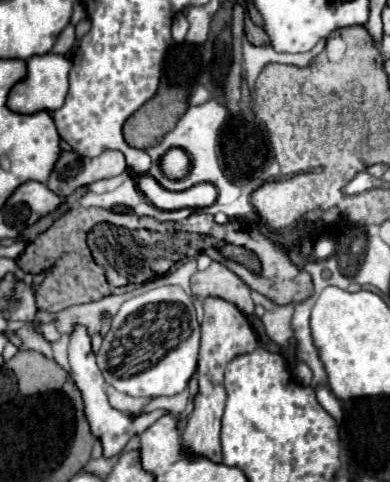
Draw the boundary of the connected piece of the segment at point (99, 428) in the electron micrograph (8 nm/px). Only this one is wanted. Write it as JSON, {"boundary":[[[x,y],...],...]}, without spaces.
{"boundary":[[[76,328],[74,334],[70,336],[70,348],[68,348],[68,358],[70,358],[70,376],[76,384],[76,388],[80,390],[82,394],[82,400],[84,400],[84,416],[90,424],[90,430],[92,434],[102,442],[102,456],[104,458],[114,458],[118,454],[122,454],[124,446],[128,444],[128,440],[140,432],[144,432],[150,424],[154,424],[160,416],[168,414],[164,410],[156,410],[156,412],[148,412],[148,414],[140,414],[140,416],[126,416],[124,412],[120,410],[114,410],[108,402],[108,394],[106,394],[106,382],[102,378],[102,372],[100,368],[96,366],[96,356],[92,354],[90,350],[90,338],[86,336],[84,328]]]}

